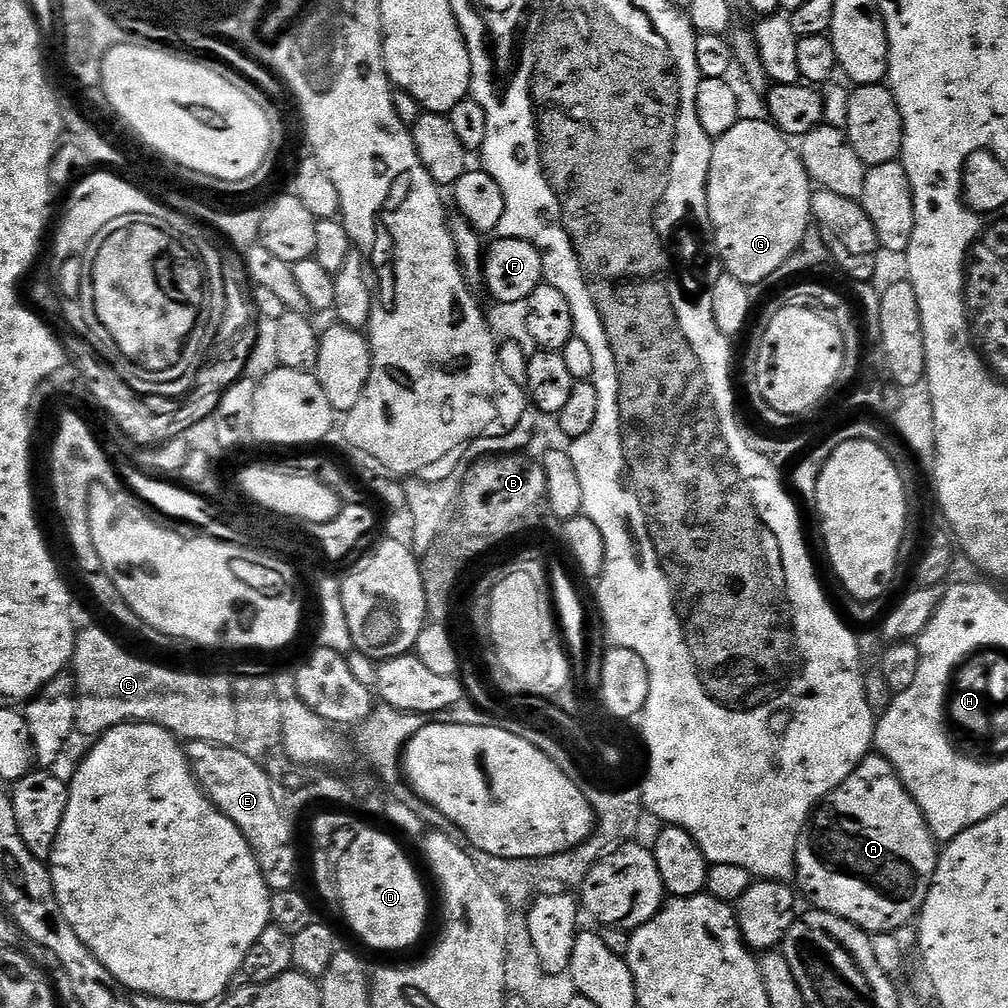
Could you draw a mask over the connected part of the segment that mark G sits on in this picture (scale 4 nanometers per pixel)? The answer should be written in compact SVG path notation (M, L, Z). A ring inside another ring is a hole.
M765 118L737 120L734 126L730 126L730 130L726 130L726 134L715 137L712 145L706 202L716 255L727 275L749 286L770 278L770 274L774 274L774 270L778 270L786 258L793 256L809 235L814 185L800 160L799 151L788 144L791 144L789 137Z

